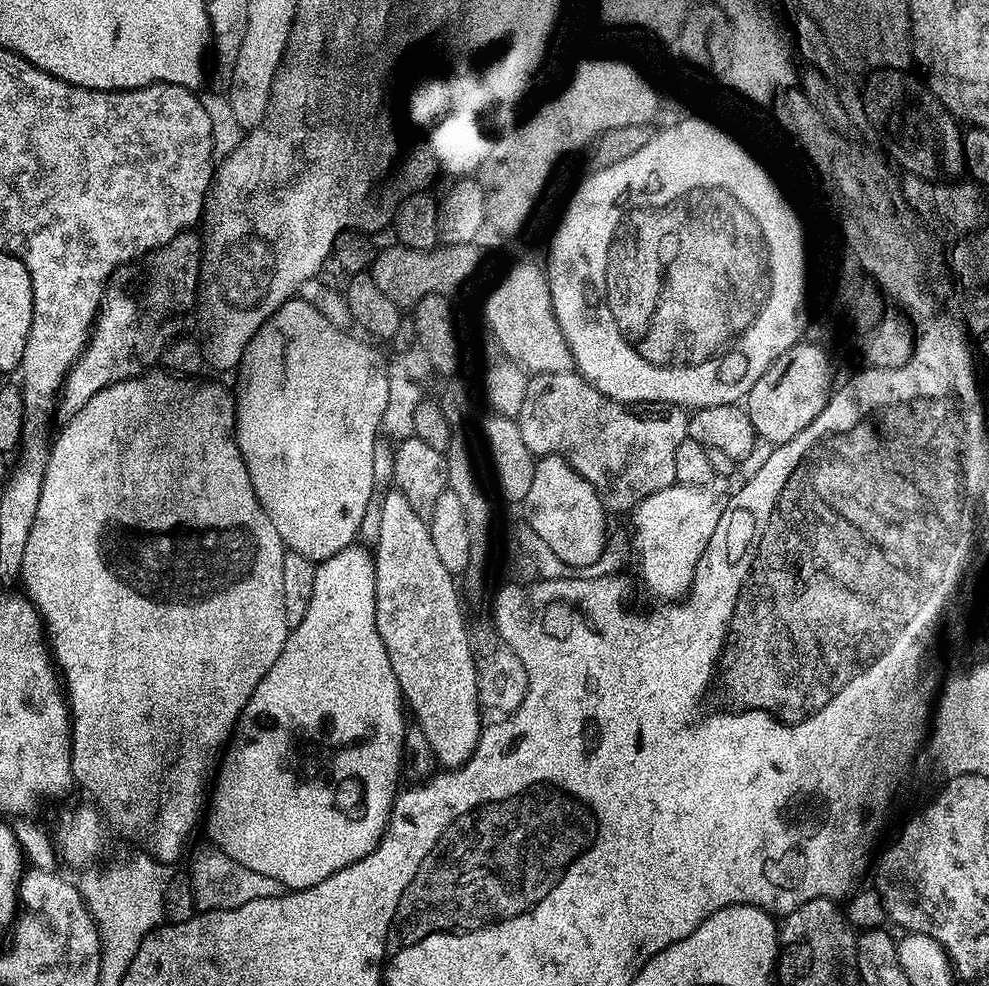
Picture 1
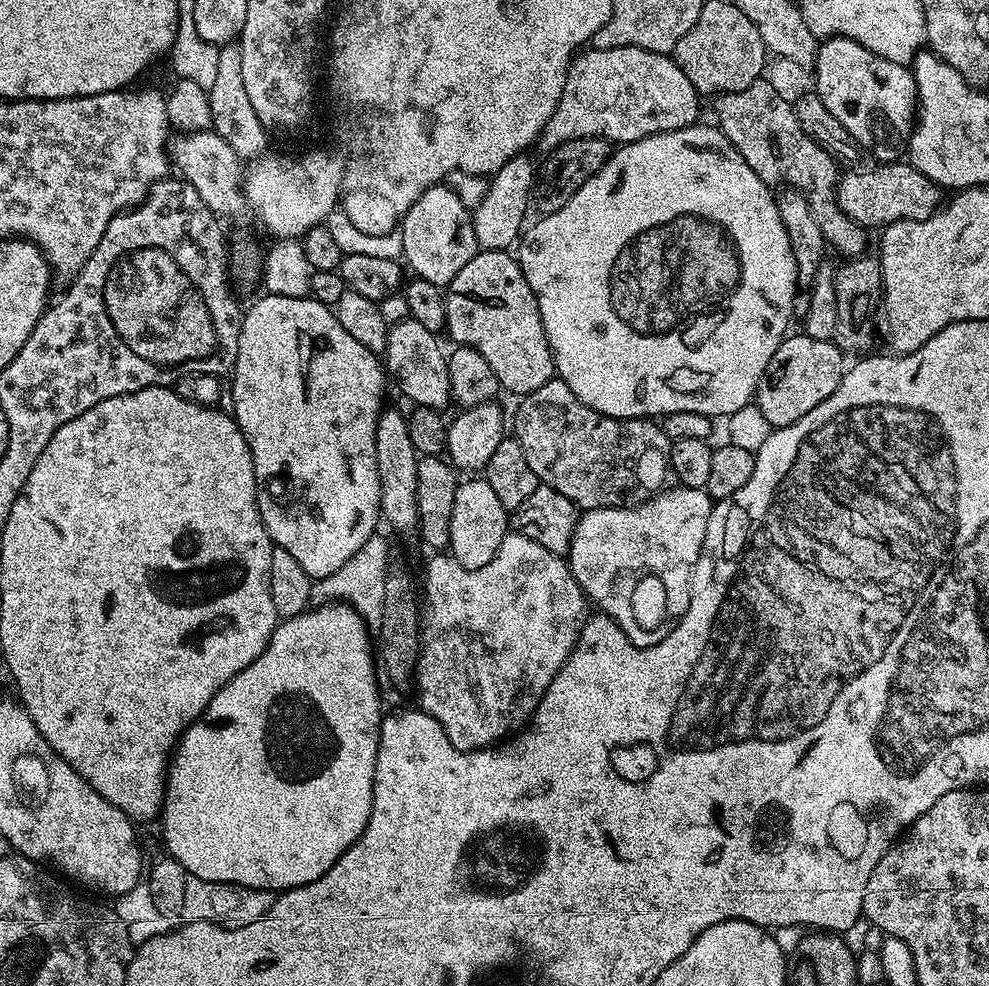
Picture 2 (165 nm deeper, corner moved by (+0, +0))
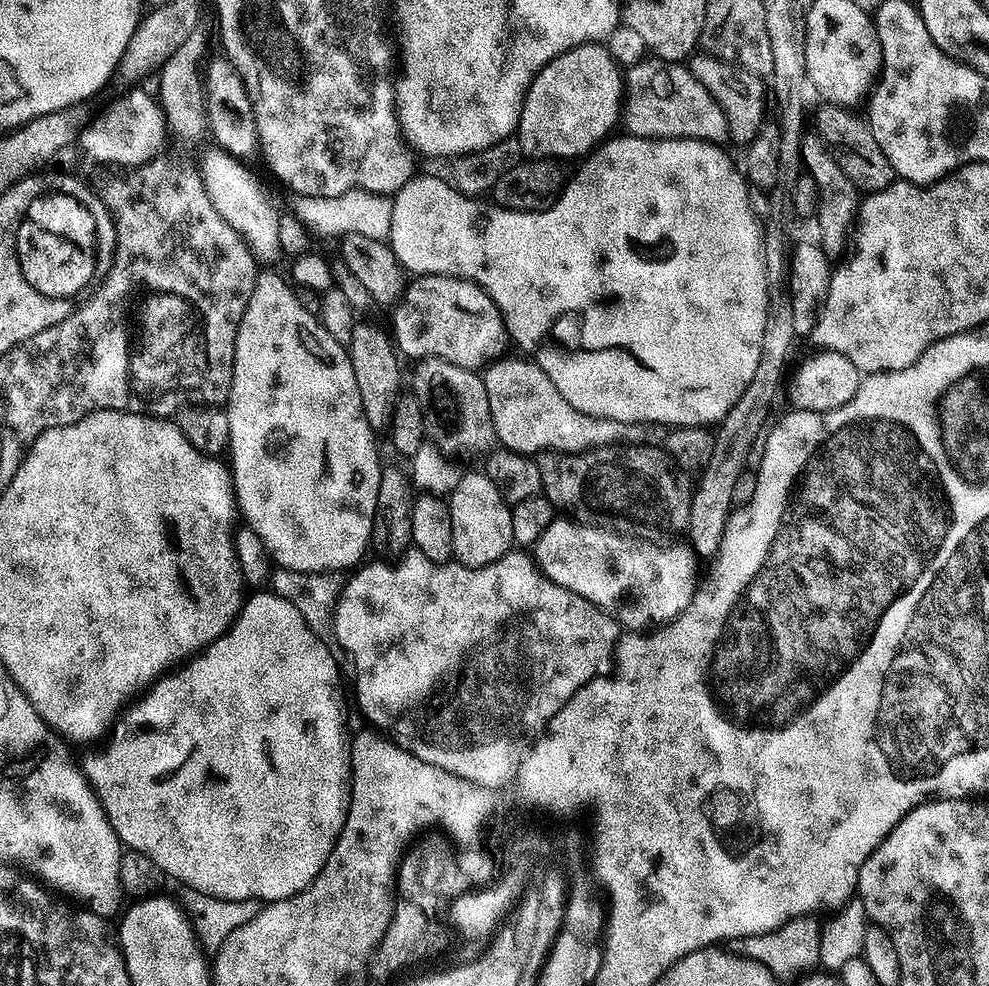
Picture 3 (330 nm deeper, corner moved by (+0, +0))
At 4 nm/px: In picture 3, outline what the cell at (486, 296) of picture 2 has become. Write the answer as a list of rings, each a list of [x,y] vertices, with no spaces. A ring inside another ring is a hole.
[[[416,276],[405,289],[404,297],[395,305],[392,316],[394,343],[401,357],[409,356],[412,362],[426,358],[442,358],[454,362],[454,366],[483,369],[501,359],[510,348],[508,327],[490,294],[475,280],[463,280],[460,276]]]

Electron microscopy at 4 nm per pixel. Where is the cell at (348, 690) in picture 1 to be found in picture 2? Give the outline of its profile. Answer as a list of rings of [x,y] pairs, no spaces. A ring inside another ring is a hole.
[[[331,602],[313,607],[311,610],[303,612],[302,615],[295,616],[289,620],[281,619],[279,623],[277,623],[268,645],[262,650],[262,654],[258,654],[258,658],[254,658],[254,662],[246,670],[234,674],[234,678],[230,678],[226,682],[226,686],[222,686],[222,690],[218,690],[218,694],[214,694],[214,698],[210,698],[206,710],[201,714],[198,720],[193,722],[193,724],[182,733],[176,747],[173,748],[170,753],[168,774],[164,777],[164,805],[160,807],[160,815],[158,817],[160,832],[164,835],[165,846],[168,847],[165,848],[167,855],[174,857],[174,859],[184,867],[184,871],[194,878],[206,879],[208,882],[232,883],[248,888],[265,888],[275,894],[279,894],[289,888],[301,888],[310,882],[314,882],[318,878],[322,878],[322,874],[326,874],[326,870],[330,870],[330,866],[334,866],[334,862],[337,858],[364,833],[366,830],[366,822],[372,813],[374,766],[378,758],[378,738],[380,737],[380,721],[382,719],[382,711],[380,712],[380,693],[382,692],[377,685],[377,671],[377,665],[374,663],[374,648],[370,643],[370,629],[351,605]]]

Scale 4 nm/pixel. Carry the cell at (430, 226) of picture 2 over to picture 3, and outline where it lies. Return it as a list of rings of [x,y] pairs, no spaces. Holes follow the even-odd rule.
[[[627,134],[621,135],[621,137],[621,140],[610,138],[600,147],[597,147],[581,163],[585,164],[576,173],[571,173],[570,179],[565,184],[563,191],[552,202],[550,208],[544,209],[541,212],[513,212],[492,202],[483,204],[483,199],[460,193],[452,182],[449,182],[447,179],[444,181],[440,176],[413,175],[412,179],[406,182],[406,186],[402,186],[402,190],[398,190],[391,197],[392,217],[390,218],[390,234],[388,235],[387,243],[391,244],[394,254],[398,254],[398,258],[402,262],[404,271],[409,274],[415,274],[416,276],[460,276],[463,280],[475,280],[476,284],[482,286],[490,294],[492,301],[498,306],[504,318],[504,324],[508,327],[511,343],[515,347],[517,344],[524,351],[521,353],[534,358],[534,363],[542,370],[546,370],[546,378],[550,378],[550,382],[554,382],[558,394],[562,394],[562,398],[566,398],[566,402],[570,402],[570,406],[574,406],[574,410],[582,410],[582,414],[590,414],[598,418],[614,418],[618,422],[658,422],[665,426],[675,426],[678,428],[712,426],[721,421],[730,408],[734,406],[738,398],[742,397],[742,392],[746,390],[746,386],[749,386],[752,377],[754,377],[754,370],[758,367],[758,358],[762,347],[762,332],[766,325],[768,304],[766,262],[764,261],[766,232],[764,228],[763,230],[760,229],[760,220],[756,217],[755,210],[752,209],[752,200],[748,197],[750,184],[745,179],[745,173],[741,171],[738,164],[735,164],[723,152],[723,147],[720,144],[712,144],[709,140],[665,140],[663,138],[630,136]]]

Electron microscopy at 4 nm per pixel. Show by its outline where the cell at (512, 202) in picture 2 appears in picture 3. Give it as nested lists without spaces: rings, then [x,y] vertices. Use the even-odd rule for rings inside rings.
[[[600,42],[579,44],[551,60],[536,76],[524,99],[524,109],[514,133],[525,157],[533,160],[567,162],[571,156],[587,157],[597,145],[609,139],[608,131],[615,124],[617,127],[622,116],[622,99],[626,84],[622,77],[622,68],[620,72],[615,58],[604,47],[605,45]]]

